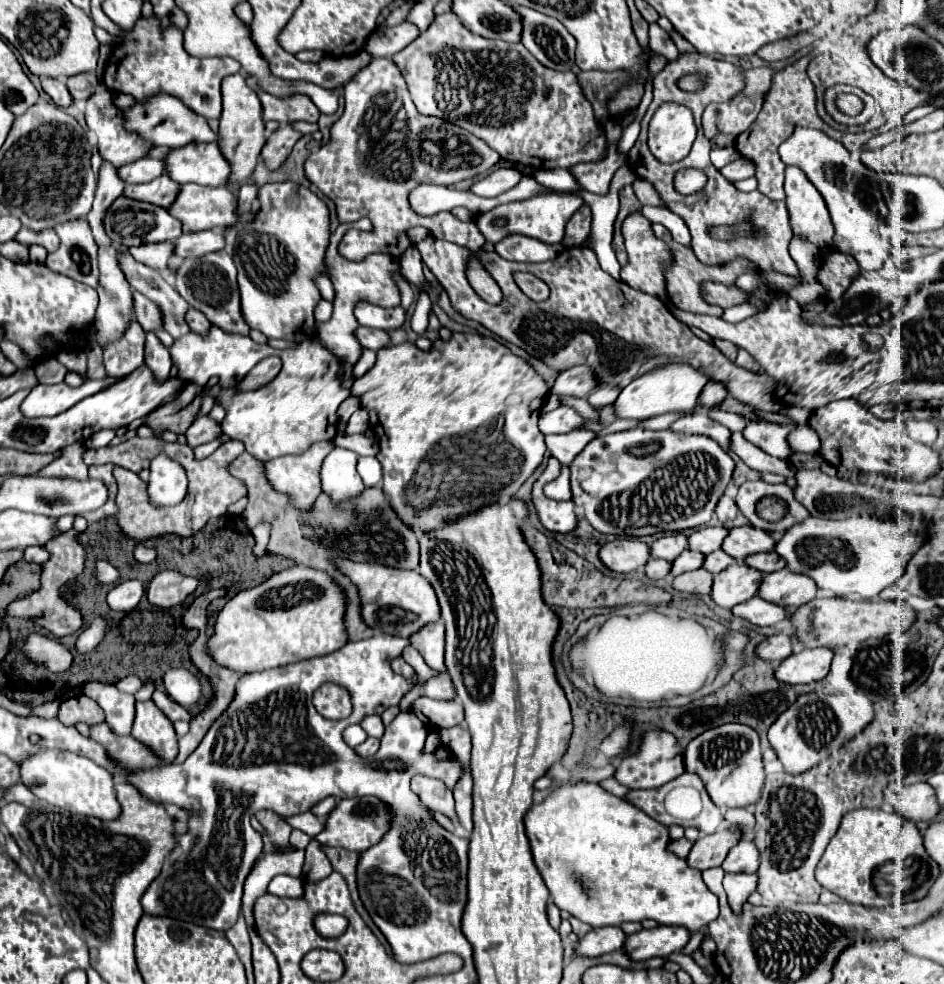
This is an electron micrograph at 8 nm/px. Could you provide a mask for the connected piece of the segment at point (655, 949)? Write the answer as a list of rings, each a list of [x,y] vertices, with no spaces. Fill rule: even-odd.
[[[656,926],[628,936],[624,950],[632,960],[648,960],[654,956],[666,958],[668,954],[682,950],[690,936],[692,932],[684,926]]]

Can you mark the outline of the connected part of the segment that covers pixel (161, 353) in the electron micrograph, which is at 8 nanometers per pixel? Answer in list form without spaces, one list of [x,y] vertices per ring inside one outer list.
[[[154,332],[146,334],[146,344],[144,344],[144,364],[156,374],[156,378],[164,380],[170,376],[170,366],[172,358],[168,348],[156,338]]]

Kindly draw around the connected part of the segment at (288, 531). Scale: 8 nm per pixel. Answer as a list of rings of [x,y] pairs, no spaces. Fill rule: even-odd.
[[[244,452],[240,454],[232,466],[230,472],[244,480],[248,488],[248,506],[244,516],[244,522],[248,530],[252,530],[260,520],[266,520],[272,524],[272,536],[268,544],[268,552],[280,554],[286,558],[296,560],[298,564],[318,568],[328,572],[340,586],[346,588],[346,594],[352,602],[360,602],[358,588],[350,582],[348,576],[344,576],[334,560],[346,558],[352,562],[374,562],[390,568],[400,570],[416,570],[418,566],[418,540],[410,526],[406,526],[394,508],[390,506],[390,500],[382,492],[380,486],[364,488],[362,494],[356,500],[344,500],[342,504],[334,504],[328,494],[320,494],[310,510],[294,508],[288,500],[288,494],[282,494],[272,488],[264,474],[264,462],[256,460],[252,454]]]

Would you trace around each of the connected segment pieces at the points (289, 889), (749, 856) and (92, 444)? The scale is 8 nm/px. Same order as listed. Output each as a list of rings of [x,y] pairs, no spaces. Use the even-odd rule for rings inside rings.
[[[278,874],[278,876],[270,882],[268,892],[276,894],[276,896],[286,896],[286,898],[300,898],[302,892],[304,892],[304,888],[302,888],[302,878]]]
[[[740,840],[730,852],[728,858],[722,862],[726,872],[756,872],[760,866],[760,852],[754,840]]]
[[[103,429],[96,434],[93,434],[86,442],[84,442],[85,449],[97,449],[107,446],[110,441],[115,437],[115,430]]]

